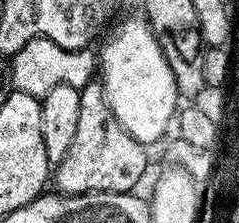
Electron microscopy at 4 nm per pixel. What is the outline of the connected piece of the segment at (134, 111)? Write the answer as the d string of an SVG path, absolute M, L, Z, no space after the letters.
M146 20L127 21L119 29L119 34L108 43L101 53L101 84L106 93L107 107L110 116L114 117L124 134L137 140L140 144L151 147L154 141L159 141L163 137L163 132L167 129L167 124L172 124L177 113L175 100L180 100L181 94L177 83L173 79L173 71L167 62L167 56L163 54L163 49L159 45L159 39L155 36L152 26Z

